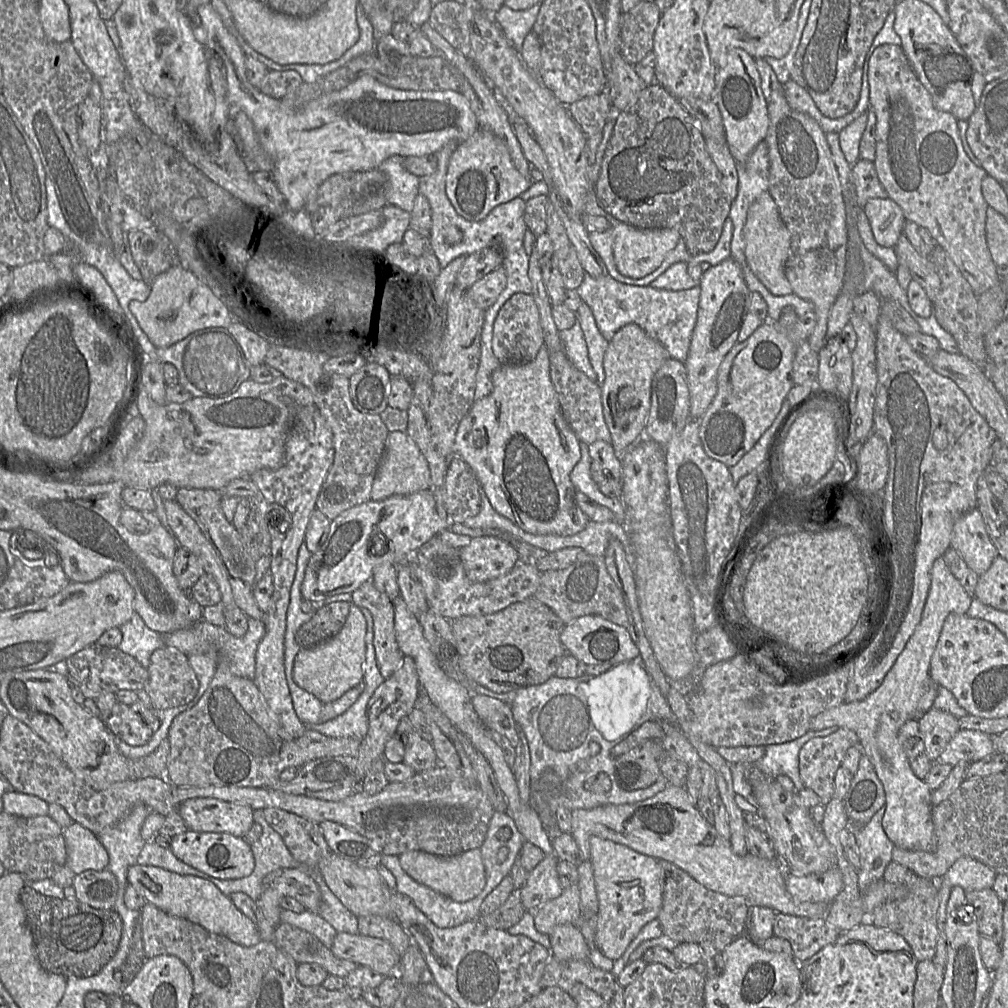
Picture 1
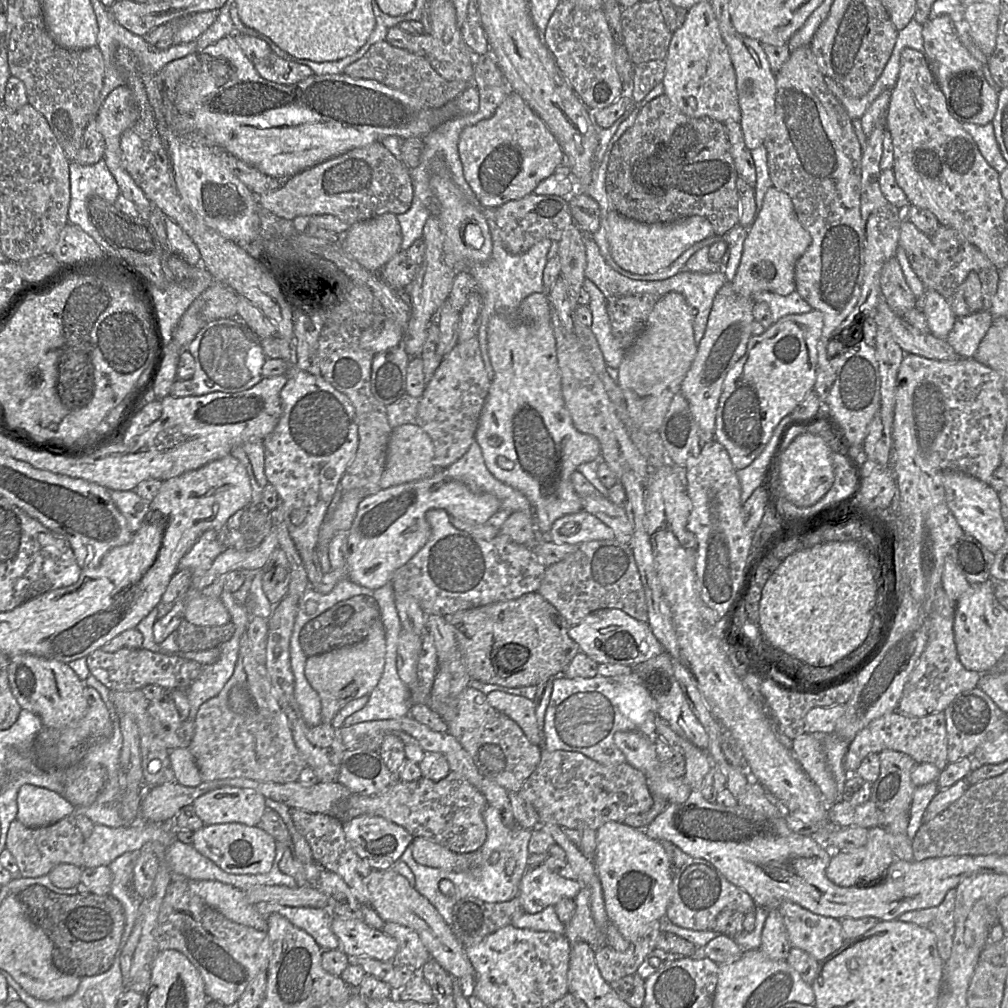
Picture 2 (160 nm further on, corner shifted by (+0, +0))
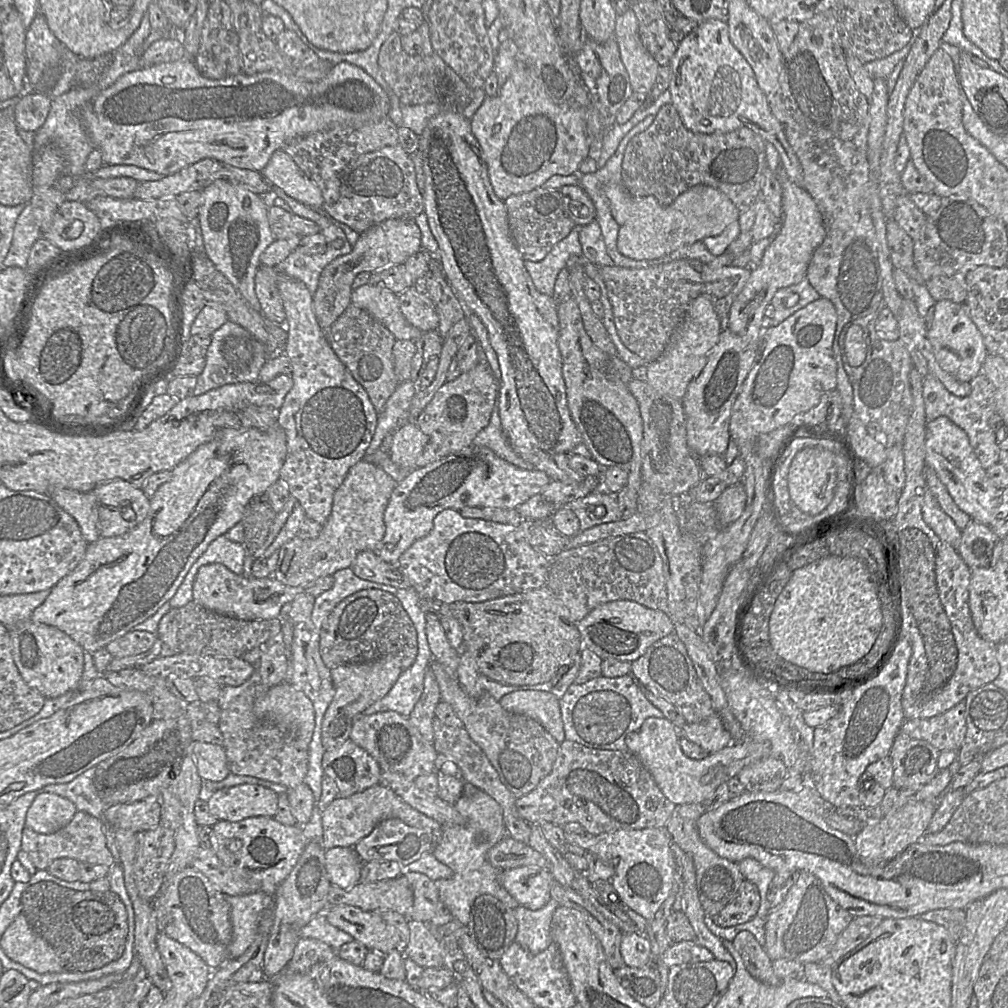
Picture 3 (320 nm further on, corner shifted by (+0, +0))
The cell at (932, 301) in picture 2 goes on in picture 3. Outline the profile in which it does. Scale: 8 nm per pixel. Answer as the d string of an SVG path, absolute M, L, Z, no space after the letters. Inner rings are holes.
M940 300L936 301L933 310L934 318L927 326L927 334L936 360L942 369L959 382L970 383L981 373L982 365L988 355L981 332L970 318L964 304Z

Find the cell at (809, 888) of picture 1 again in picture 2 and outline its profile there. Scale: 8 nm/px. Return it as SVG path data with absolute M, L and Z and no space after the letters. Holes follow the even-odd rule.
M885 827L868 829L866 843L852 850L833 852L826 876L841 887L869 885L880 881L894 861Z

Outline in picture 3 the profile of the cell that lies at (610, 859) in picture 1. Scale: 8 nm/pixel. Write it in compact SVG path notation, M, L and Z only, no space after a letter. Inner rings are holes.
M664 828L617 830L599 835L579 835L566 832L565 839L568 844L576 844L584 848L610 866L614 870L611 882L620 901L647 920L654 918L655 913L666 900L676 882L671 837Z

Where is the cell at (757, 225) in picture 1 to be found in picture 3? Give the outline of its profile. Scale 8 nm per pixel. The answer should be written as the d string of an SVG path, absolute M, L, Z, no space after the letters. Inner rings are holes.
M781 166L777 171L777 179L782 189L782 216L778 229L770 239L760 262L751 267L751 275L734 298L727 316L727 328L749 345L755 345L757 350L764 330L761 323L765 307L779 289L795 285L806 277L813 252L826 235L822 215L810 194L788 177L784 177Z

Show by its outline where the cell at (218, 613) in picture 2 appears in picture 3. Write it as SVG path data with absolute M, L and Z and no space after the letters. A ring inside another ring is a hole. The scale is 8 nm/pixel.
M220 563L202 566L193 583L193 601L200 606L221 615L253 621L280 617L281 608L290 603L299 594L314 597L333 586L332 576L323 576L299 586L288 586L273 578L255 578L251 575L238 575Z

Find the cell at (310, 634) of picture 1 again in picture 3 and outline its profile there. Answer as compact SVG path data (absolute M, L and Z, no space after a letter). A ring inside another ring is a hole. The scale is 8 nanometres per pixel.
M380 589L360 590L343 599L324 620L319 637L320 655L330 670L394 656L403 672L413 665L418 654L417 631L412 620L393 593Z

